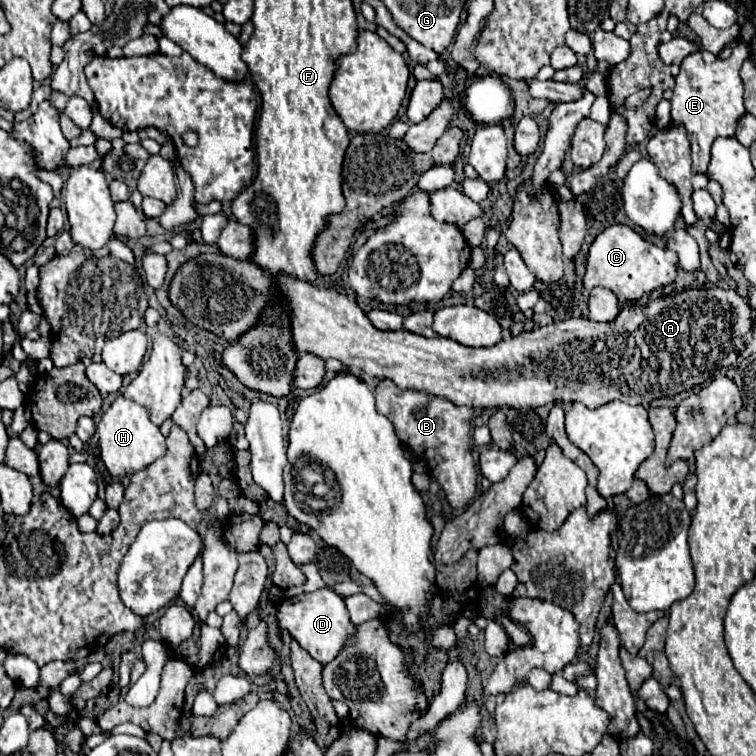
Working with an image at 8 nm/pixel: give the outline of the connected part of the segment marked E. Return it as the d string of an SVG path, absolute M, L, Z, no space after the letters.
M739 39L733 45L729 59L715 59L707 63L703 51L695 51L683 59L681 71L677 75L677 85L671 99L671 119L675 125L681 125L687 131L691 151L693 151L693 171L707 173L711 145L717 137L733 137L737 121L745 115L743 105L743 81L739 77L743 61L749 57L749 45Z

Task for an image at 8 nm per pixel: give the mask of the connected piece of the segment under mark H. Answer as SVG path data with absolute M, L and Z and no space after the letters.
M119 395L97 423L101 459L113 477L125 477L145 469L165 453L165 437L151 421L151 409Z

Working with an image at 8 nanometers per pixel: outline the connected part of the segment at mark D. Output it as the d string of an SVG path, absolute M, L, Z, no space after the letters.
M329 587L319 589L315 593L301 593L291 599L281 601L277 617L279 617L279 627L289 631L291 637L303 649L309 649L309 655L323 665L333 661L357 631L355 623L349 619L349 611L347 611L343 599L339 595L335 595Z

